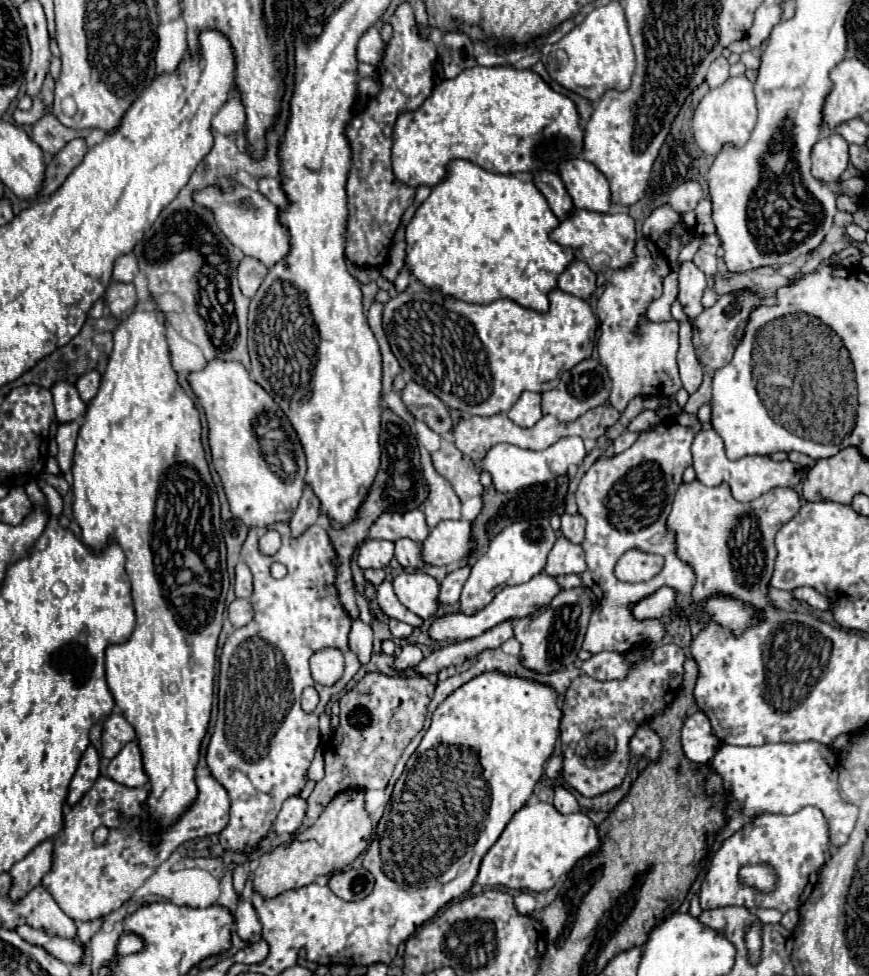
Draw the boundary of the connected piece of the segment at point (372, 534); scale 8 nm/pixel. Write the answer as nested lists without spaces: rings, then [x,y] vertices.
[[[412,510],[406,514],[384,514],[380,516],[380,520],[376,520],[376,524],[372,524],[369,530],[369,538],[376,539],[376,534],[390,534],[390,542],[396,542],[400,538],[410,538],[418,544],[422,544],[428,534],[430,528],[424,520],[424,512],[422,510]]]

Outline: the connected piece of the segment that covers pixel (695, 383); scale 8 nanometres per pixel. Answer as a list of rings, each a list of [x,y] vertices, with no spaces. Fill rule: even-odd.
[[[690,320],[680,322],[680,350],[678,350],[678,368],[680,368],[680,380],[688,394],[694,394],[698,386],[702,384],[702,368],[694,356],[692,348],[692,324]]]

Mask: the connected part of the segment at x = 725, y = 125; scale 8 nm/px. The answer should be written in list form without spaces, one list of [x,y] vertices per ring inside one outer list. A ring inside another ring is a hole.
[[[746,76],[730,78],[724,86],[712,88],[702,98],[692,120],[696,144],[704,154],[710,156],[716,156],[728,144],[734,148],[742,148],[750,140],[754,126],[756,126],[756,98],[754,98],[754,86]]]

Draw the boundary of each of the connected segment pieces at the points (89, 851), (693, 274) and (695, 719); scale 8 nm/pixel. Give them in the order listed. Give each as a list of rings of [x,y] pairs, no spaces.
[[[100,776],[88,794],[66,814],[64,830],[54,838],[52,868],[42,878],[42,886],[48,888],[62,912],[80,922],[102,918],[130,900],[180,844],[222,832],[230,812],[228,794],[212,776],[196,776],[196,786],[198,796],[192,806],[172,826],[154,828],[150,818],[138,814],[124,816],[124,812],[138,810],[138,800],[148,798],[146,788],[126,788],[108,776]]]
[[[684,262],[678,272],[678,300],[690,320],[704,312],[702,292],[706,288],[706,274],[698,270],[692,262]]]
[[[696,712],[684,722],[682,728],[682,748],[690,762],[710,762],[718,752],[720,742],[716,740],[708,718],[702,712]]]

